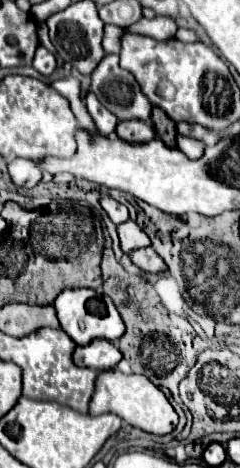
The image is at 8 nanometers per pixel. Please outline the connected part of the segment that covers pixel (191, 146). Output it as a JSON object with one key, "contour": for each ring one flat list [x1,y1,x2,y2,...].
{"contour":[[177,135,177,147,179,147,185,155,189,155,191,159,195,159,195,157,201,157,201,153,203,153,203,149,205,149,205,143,199,141,199,139,193,139,193,137]]}

